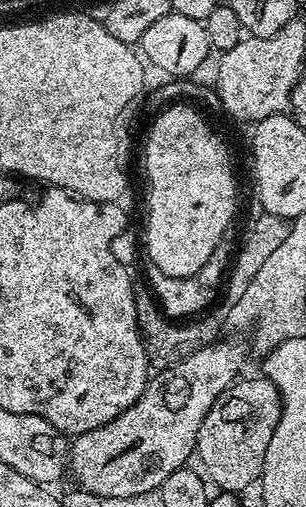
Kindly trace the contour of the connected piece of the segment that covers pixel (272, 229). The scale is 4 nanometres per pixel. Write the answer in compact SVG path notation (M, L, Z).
M261 211L259 215L244 228L244 237L241 238L240 249L236 252L236 265L232 268L232 277L229 278L228 289L224 292L224 301L221 304L213 303L203 314L187 322L177 322L161 312L156 297L152 295L152 289L147 283L133 283L136 325L140 331L140 339L144 342L144 353L148 356L149 365L162 369L170 364L177 364L199 348L213 343L221 335L220 327L223 329L227 325L230 310L234 310L246 286L250 286L250 278L254 278L254 274L258 274L258 270L265 264L266 258L270 258L270 254L274 254L274 250L282 246L282 241L286 239L288 233L289 221L266 211Z

